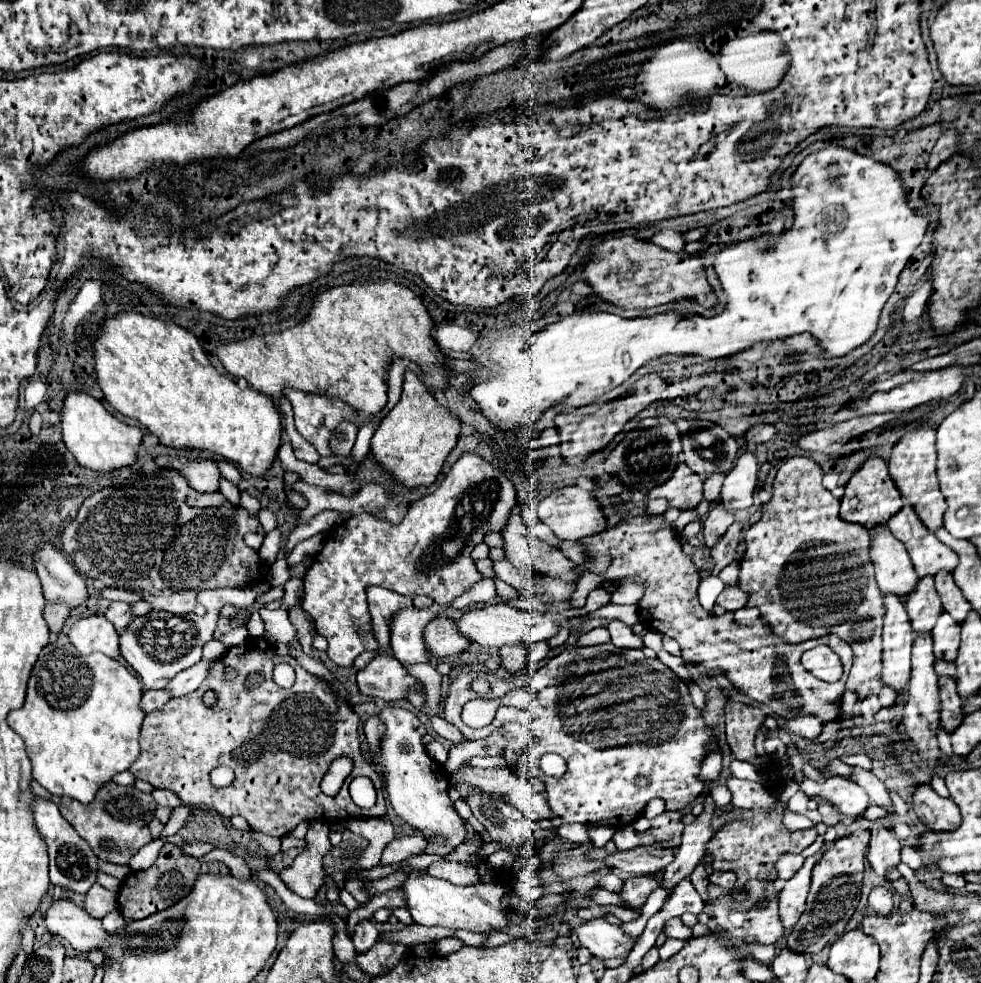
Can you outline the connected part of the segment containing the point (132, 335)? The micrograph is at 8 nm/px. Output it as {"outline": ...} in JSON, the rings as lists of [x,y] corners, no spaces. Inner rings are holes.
{"outline":[[[136,310],[118,312],[106,318],[92,344],[98,384],[104,398],[120,414],[140,420],[152,434],[158,436],[160,444],[174,448],[204,448],[224,460],[238,462],[248,474],[262,474],[270,468],[276,458],[280,436],[282,436],[282,414],[272,398],[258,394],[254,388],[240,388],[232,378],[222,376],[208,362],[196,336],[186,332],[174,322],[144,316]]]}

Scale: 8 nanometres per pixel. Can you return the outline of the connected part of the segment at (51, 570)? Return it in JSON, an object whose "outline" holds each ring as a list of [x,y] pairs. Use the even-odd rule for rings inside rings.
{"outline":[[[50,542],[34,554],[36,572],[42,580],[42,590],[50,602],[66,602],[76,608],[86,602],[88,590],[78,570],[64,558],[64,554]]]}

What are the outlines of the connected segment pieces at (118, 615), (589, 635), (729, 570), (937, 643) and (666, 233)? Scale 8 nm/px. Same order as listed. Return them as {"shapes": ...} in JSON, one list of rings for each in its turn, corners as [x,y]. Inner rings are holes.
{"shapes":[[[[112,602],[108,606],[108,610],[104,612],[104,616],[116,626],[118,634],[122,634],[126,630],[128,622],[134,618],[132,612],[130,612],[130,604],[126,604],[126,602]]],[[[592,628],[590,632],[580,634],[578,646],[588,646],[588,644],[604,644],[610,642],[610,634],[606,628]]],[[[738,562],[728,564],[718,576],[724,580],[726,586],[736,586],[736,582],[738,582]]],[[[942,612],[938,616],[938,622],[932,630],[934,640],[934,656],[942,660],[954,660],[958,652],[958,640],[960,640],[960,624],[952,620],[948,612]]],[[[660,230],[650,238],[650,242],[654,242],[656,246],[660,246],[664,250],[670,250],[670,252],[680,252],[686,244],[682,240],[680,232],[676,232],[676,230]]]]}

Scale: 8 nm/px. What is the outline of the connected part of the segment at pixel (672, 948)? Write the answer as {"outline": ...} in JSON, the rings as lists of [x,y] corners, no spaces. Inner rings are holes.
{"outline":[[[666,938],[666,942],[660,946],[660,958],[670,958],[674,956],[682,946],[686,944],[686,940],[678,940],[678,938]]]}

